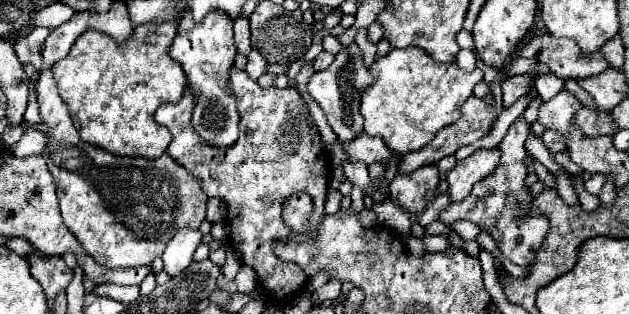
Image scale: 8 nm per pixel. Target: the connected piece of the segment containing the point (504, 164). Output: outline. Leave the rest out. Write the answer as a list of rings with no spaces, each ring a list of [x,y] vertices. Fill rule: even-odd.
[[[524,116],[516,118],[516,122],[510,126],[508,134],[500,142],[502,160],[498,168],[488,178],[474,184],[470,196],[466,196],[458,204],[450,204],[448,210],[444,210],[440,216],[444,224],[454,224],[456,220],[470,220],[478,224],[482,230],[486,230],[496,240],[502,254],[518,266],[528,266],[532,262],[534,248],[542,244],[542,238],[548,232],[546,218],[542,218],[540,214],[528,212],[530,202],[532,202],[532,198],[526,196],[528,188],[524,186],[524,178],[526,178],[524,142],[528,140],[528,136],[530,136],[530,124],[526,122]]]

